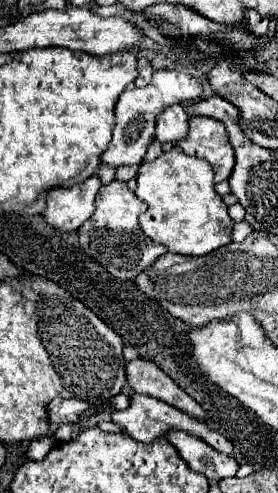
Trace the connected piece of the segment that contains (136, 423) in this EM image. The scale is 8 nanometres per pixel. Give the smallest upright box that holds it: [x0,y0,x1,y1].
[112,392,232,454]

